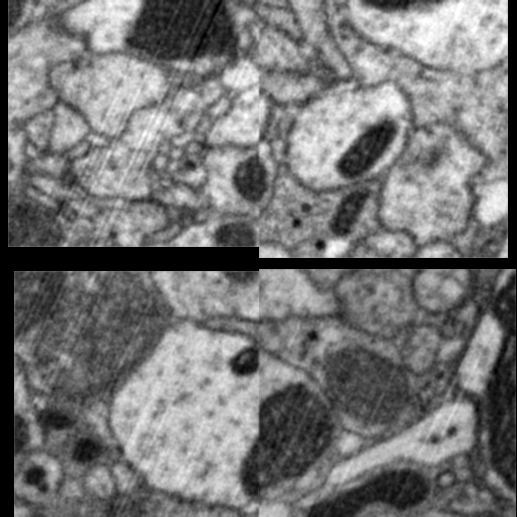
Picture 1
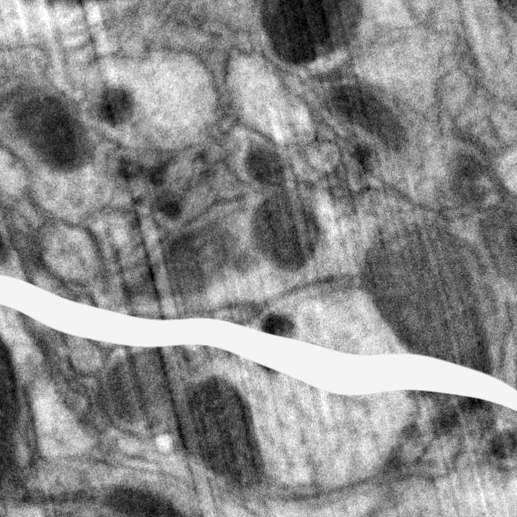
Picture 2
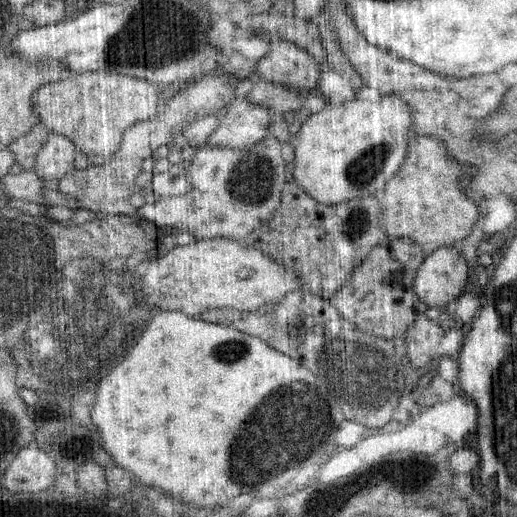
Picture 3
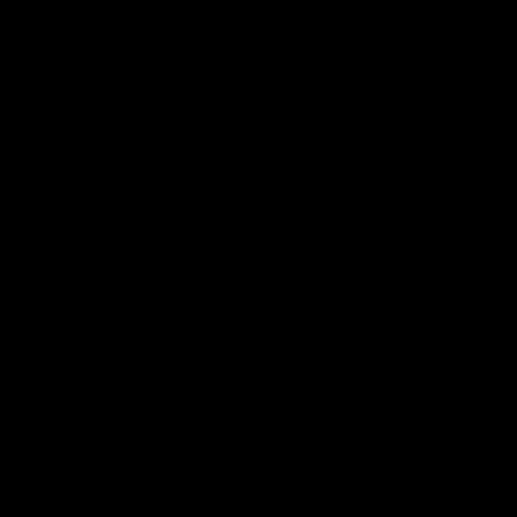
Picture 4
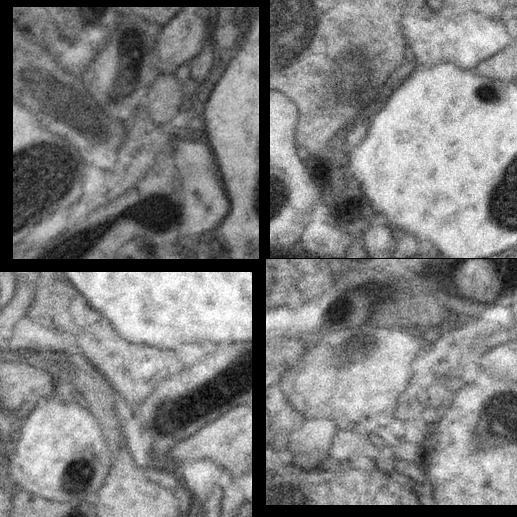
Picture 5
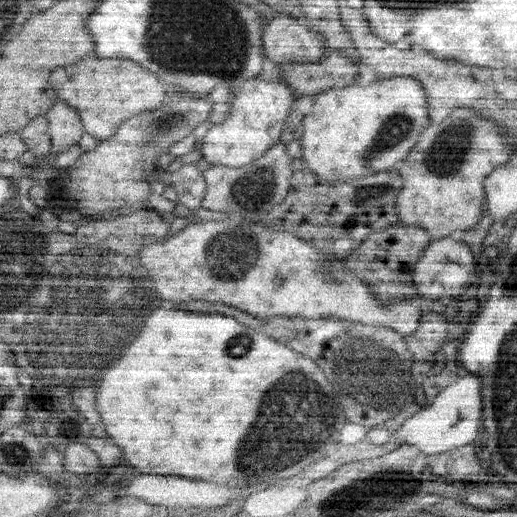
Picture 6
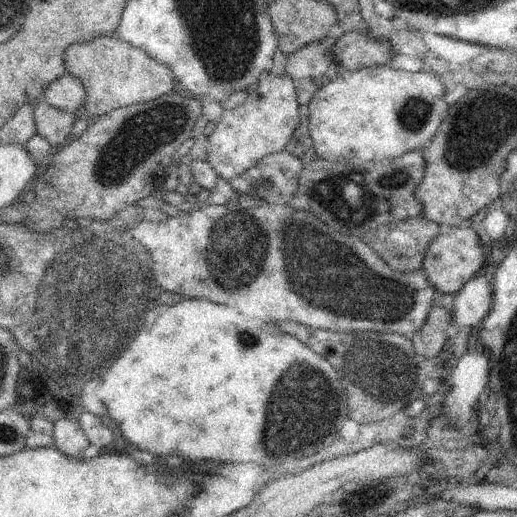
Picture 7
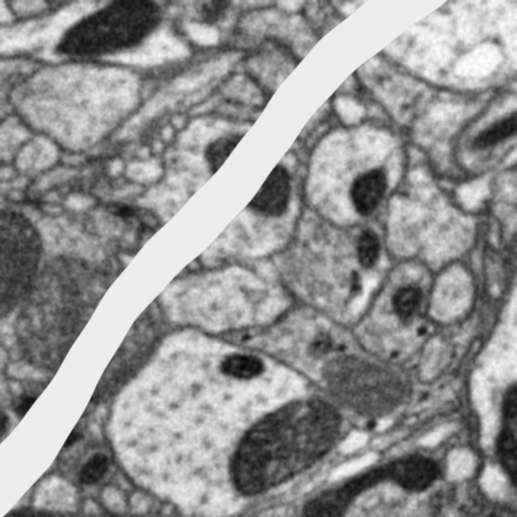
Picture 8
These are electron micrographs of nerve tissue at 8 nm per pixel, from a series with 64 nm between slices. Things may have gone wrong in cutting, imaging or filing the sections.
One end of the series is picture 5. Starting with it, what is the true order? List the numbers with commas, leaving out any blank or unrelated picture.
5, 8, 3, 1, 6, 2, 7

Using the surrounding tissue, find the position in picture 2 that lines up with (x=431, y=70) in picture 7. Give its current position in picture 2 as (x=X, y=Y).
(x=88, y=57)

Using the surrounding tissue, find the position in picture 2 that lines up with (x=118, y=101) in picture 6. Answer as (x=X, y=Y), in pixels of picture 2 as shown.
(x=402, y=82)

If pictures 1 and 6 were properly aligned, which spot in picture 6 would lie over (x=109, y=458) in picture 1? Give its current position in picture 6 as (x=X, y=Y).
(x=96, y=446)

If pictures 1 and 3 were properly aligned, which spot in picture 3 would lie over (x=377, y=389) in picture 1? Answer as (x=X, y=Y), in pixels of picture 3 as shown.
(x=379, y=379)

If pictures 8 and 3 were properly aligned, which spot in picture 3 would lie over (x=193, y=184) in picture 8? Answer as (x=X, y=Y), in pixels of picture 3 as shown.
(x=209, y=198)

